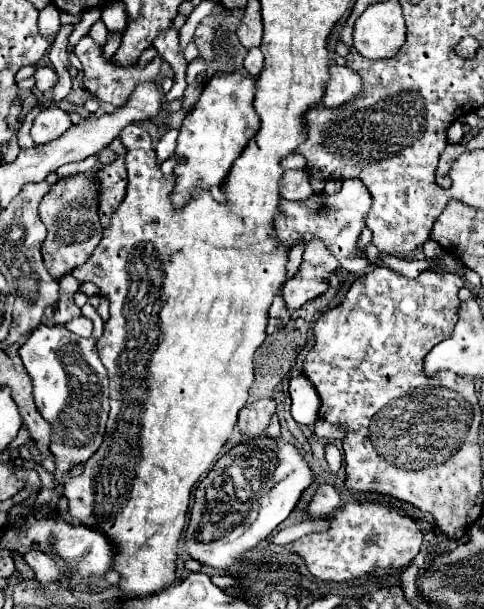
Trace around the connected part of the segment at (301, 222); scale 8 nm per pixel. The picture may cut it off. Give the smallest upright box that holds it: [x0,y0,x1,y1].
[276,179,372,275]

